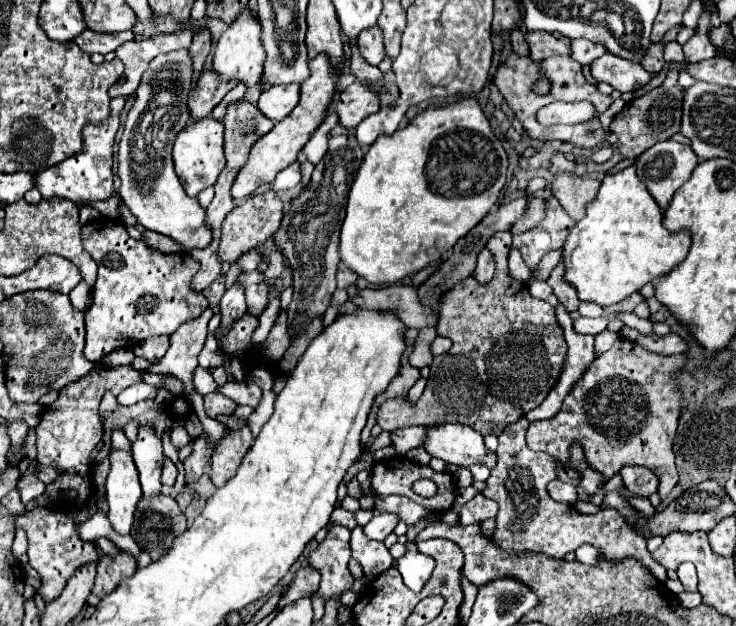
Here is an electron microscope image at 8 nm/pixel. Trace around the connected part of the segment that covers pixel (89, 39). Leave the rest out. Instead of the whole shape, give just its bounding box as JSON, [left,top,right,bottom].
[76,30,134,54]

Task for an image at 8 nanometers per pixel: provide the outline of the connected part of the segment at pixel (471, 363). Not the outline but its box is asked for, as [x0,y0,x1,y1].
[376,232,566,436]

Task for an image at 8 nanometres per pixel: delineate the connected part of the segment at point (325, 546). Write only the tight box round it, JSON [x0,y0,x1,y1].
[308,526,354,602]

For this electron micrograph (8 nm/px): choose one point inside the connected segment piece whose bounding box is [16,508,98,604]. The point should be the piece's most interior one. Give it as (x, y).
(55, 551)

